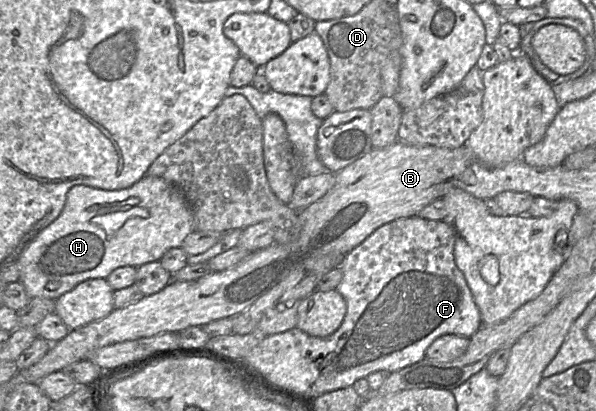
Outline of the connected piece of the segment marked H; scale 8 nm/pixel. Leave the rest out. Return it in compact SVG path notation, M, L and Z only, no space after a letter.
M145 175L133 185L118 190L105 190L87 185L75 185L66 194L60 215L40 231L23 249L17 259L19 281L27 295L56 300L88 279L104 278L124 266L139 266L160 261L171 248L181 247L185 238L195 230L191 206L185 194L163 178Z

